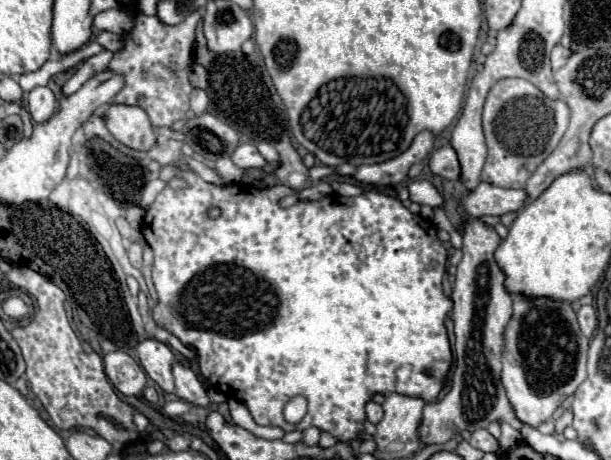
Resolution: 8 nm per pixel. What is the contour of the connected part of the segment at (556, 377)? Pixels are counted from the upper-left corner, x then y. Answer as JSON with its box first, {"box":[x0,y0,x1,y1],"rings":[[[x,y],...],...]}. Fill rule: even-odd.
{"box":[501,294,589,426],"rings":[[[523,294],[513,296],[513,316],[505,326],[501,382],[521,422],[539,426],[541,422],[549,420],[553,412],[559,408],[559,404],[577,390],[577,386],[587,378],[587,372],[585,372],[587,348],[589,348],[589,340],[581,334],[577,314],[569,302],[553,300],[553,298],[527,298]]]}

